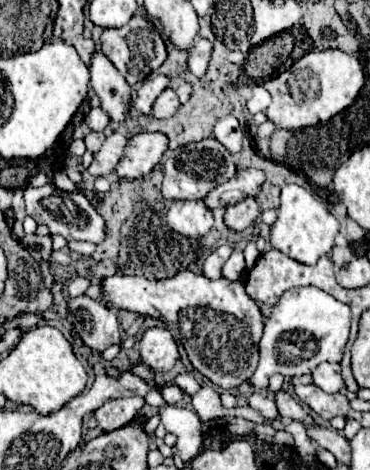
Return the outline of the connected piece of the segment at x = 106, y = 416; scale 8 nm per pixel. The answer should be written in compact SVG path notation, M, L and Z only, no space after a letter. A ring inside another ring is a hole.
M120 397L98 407L98 411L94 411L94 417L98 419L98 427L102 431L114 431L130 423L142 407L144 397Z

